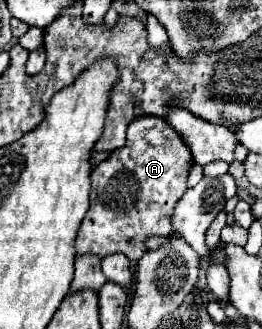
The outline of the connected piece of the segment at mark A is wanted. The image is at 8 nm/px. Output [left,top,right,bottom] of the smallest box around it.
[76,117,192,261]

